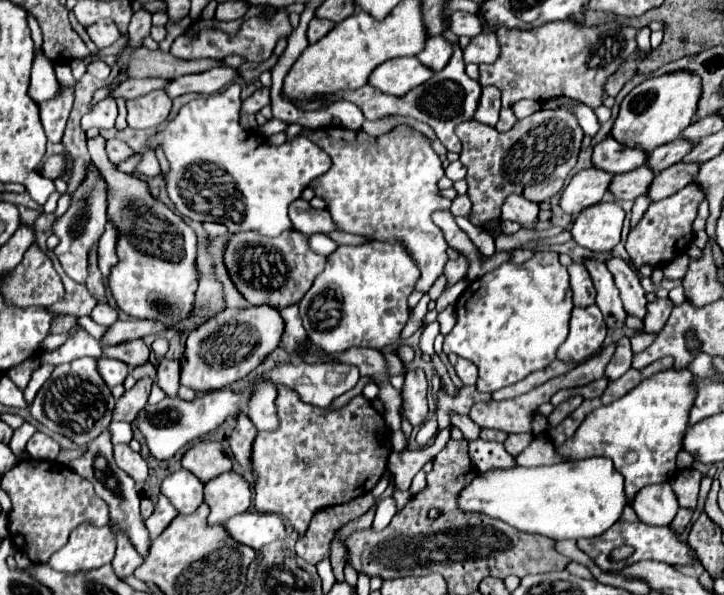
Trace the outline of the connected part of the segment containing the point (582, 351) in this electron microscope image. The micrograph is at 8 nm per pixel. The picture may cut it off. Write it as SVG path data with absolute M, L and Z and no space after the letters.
M597 306L575 308L571 316L571 330L561 344L557 358L565 362L581 362L583 358L597 354L605 340L607 326Z

